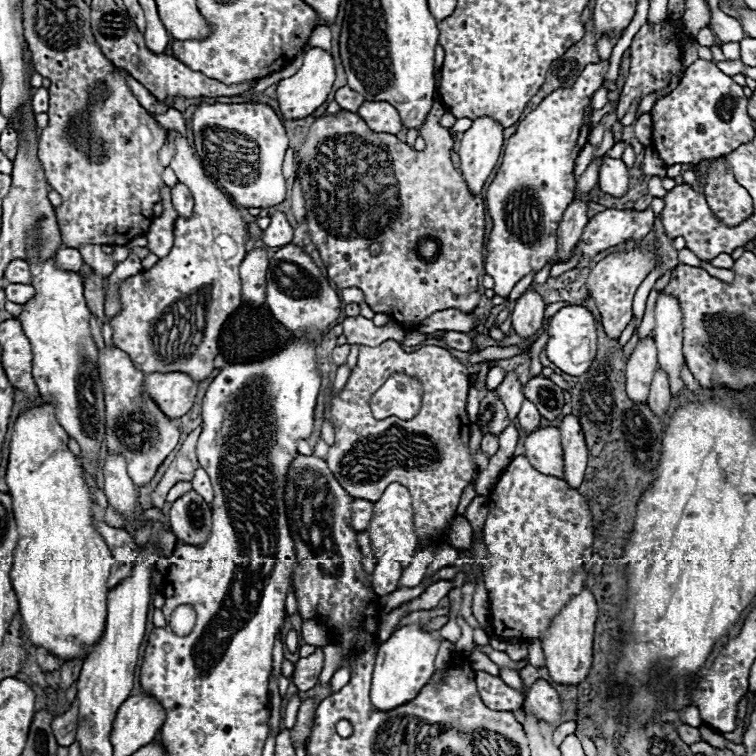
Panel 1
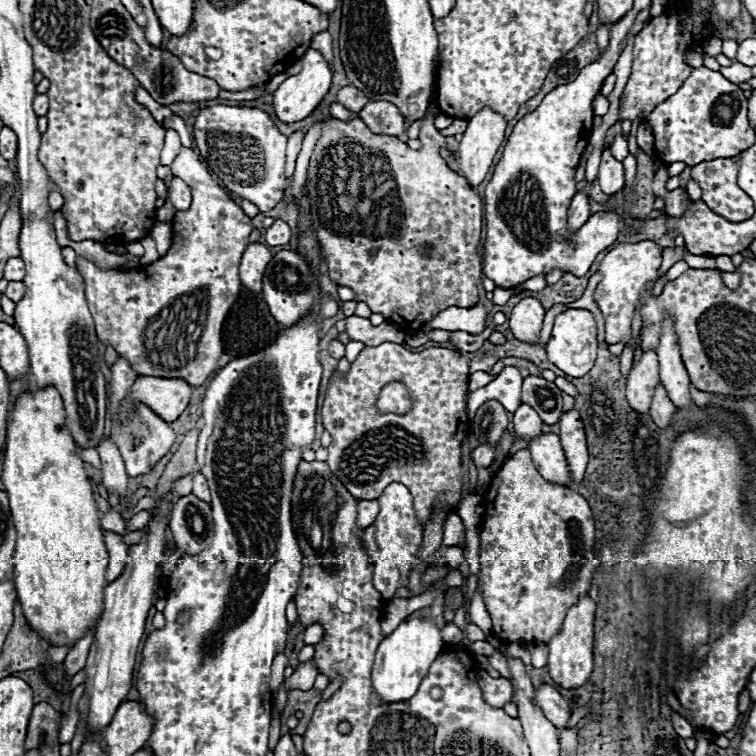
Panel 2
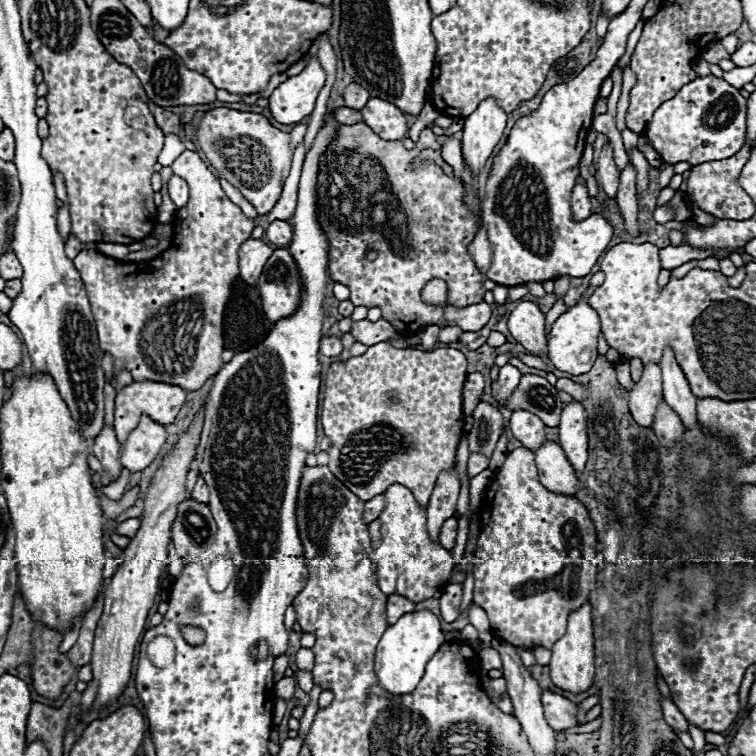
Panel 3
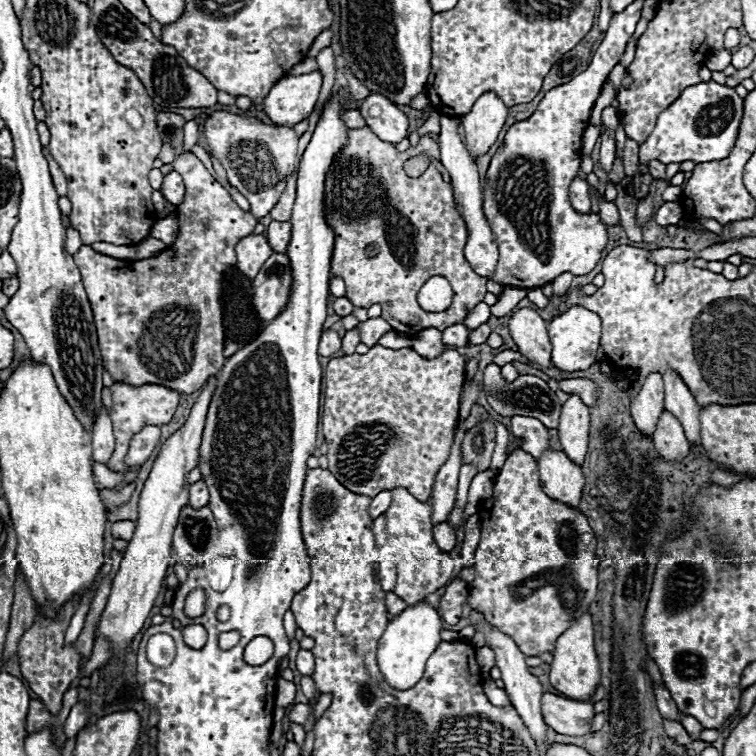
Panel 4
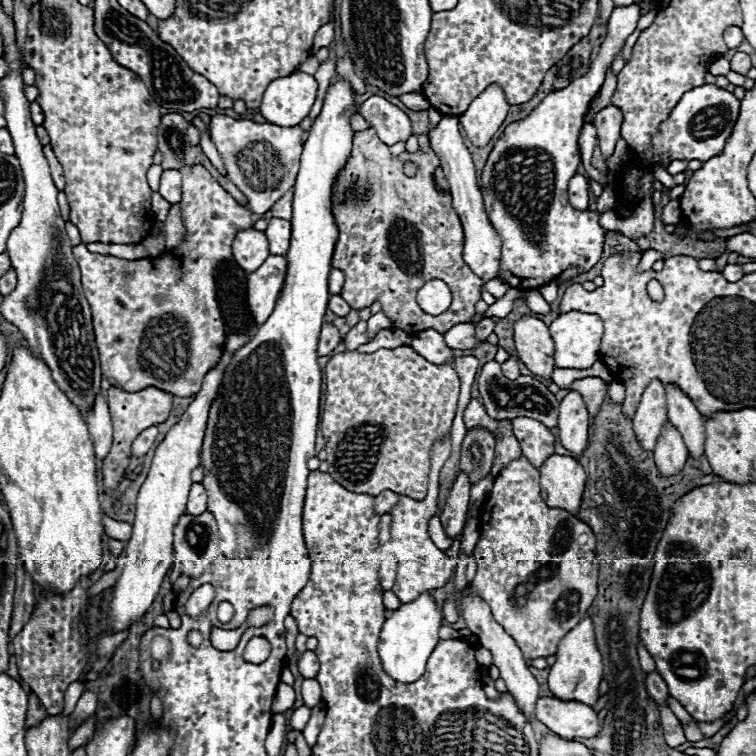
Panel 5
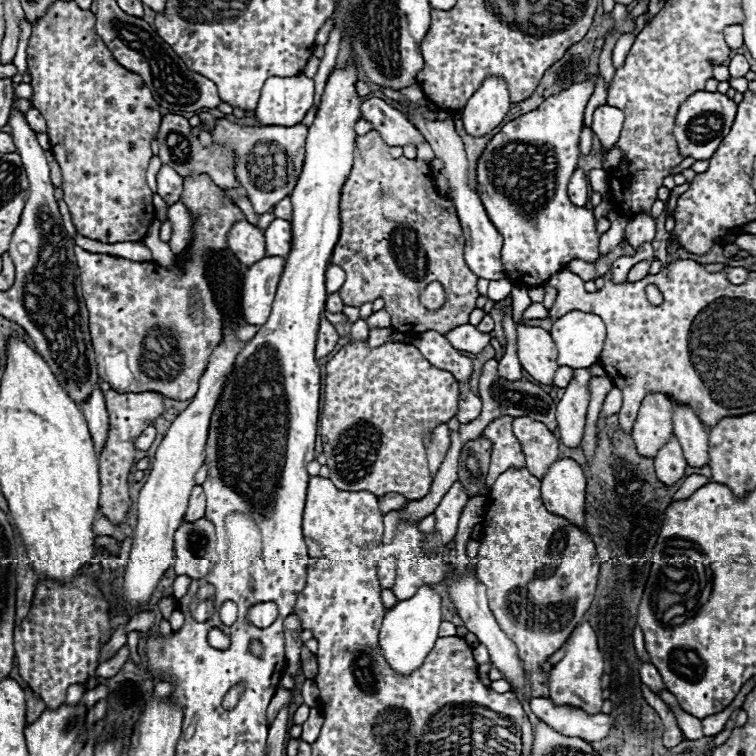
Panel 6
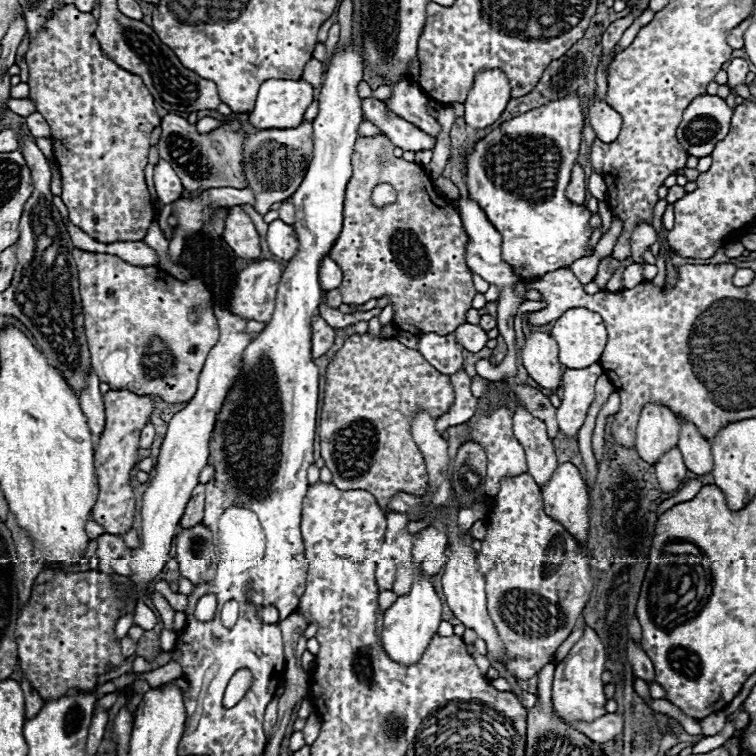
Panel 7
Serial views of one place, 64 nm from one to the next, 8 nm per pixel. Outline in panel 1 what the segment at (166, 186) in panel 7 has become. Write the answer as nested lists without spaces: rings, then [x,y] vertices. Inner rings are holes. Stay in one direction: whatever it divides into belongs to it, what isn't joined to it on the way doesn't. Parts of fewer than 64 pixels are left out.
[[[176,182],[176,186],[172,188],[172,206],[180,216],[190,216],[192,214],[194,200],[192,200],[190,190],[182,182]]]

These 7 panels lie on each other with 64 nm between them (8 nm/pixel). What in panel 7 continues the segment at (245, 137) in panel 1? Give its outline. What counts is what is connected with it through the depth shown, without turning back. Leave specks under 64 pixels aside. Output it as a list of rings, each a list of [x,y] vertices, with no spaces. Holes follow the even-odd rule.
[[[304,120],[298,128],[262,130],[246,140],[246,180],[256,194],[256,212],[266,214],[274,202],[290,198],[302,184],[312,158],[312,122]]]

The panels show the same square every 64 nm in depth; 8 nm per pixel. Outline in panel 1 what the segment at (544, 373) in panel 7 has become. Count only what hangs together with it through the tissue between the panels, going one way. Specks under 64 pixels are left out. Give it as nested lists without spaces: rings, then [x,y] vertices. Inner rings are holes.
[[[532,288],[526,290],[516,300],[516,306],[514,306],[512,314],[510,314],[514,332],[518,336],[522,336],[522,338],[532,338],[542,326],[544,310],[546,310],[546,304],[544,304],[542,296]]]

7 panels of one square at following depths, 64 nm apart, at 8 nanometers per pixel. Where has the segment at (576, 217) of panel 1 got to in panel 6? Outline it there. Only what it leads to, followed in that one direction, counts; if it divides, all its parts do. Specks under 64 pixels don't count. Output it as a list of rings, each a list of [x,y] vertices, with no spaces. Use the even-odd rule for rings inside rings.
[[[576,168],[576,172],[570,178],[568,196],[574,206],[586,206],[586,202],[588,202],[588,180],[580,168]]]

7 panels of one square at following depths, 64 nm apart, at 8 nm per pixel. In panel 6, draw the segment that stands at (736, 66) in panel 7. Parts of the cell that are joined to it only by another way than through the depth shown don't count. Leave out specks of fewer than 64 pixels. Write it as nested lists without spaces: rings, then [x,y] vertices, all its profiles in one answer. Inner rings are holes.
[[[736,54],[736,56],[732,56],[728,70],[730,70],[730,78],[744,78],[750,72],[750,64],[742,54]]]

